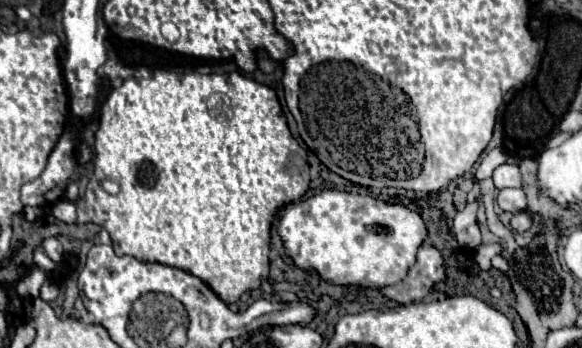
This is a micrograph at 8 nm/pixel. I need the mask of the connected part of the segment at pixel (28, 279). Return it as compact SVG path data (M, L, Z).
M33 269L20 278L16 287L17 294L20 297L38 296L38 291L40 292L42 283L44 284L45 279L46 275L44 275L44 273L38 269Z

